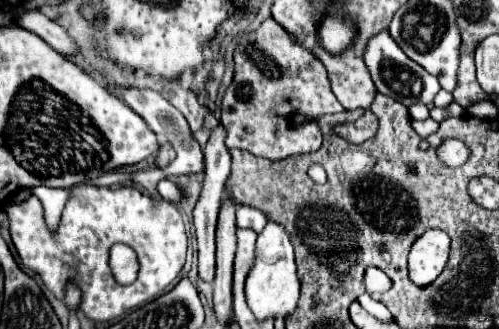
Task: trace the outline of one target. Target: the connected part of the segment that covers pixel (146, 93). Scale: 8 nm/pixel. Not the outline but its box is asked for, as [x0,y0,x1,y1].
[84,90,204,202]

